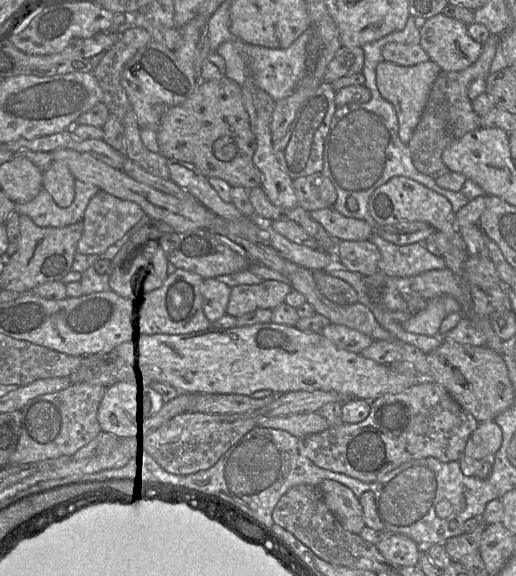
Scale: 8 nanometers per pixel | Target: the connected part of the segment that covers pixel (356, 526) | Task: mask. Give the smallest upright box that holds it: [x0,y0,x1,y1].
[319,479,365,534]

